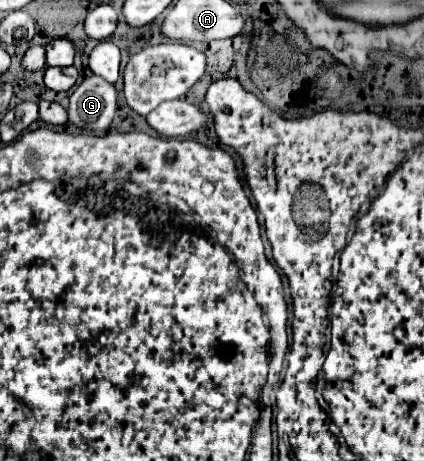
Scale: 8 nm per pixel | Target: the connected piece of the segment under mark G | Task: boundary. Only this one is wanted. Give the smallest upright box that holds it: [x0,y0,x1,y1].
[66,76,116,132]

